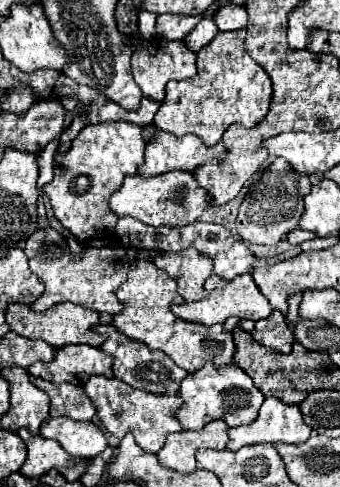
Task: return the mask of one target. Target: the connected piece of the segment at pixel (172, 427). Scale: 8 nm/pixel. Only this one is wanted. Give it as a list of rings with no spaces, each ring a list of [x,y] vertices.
[[[92,377],[84,389],[96,405],[96,413],[102,425],[118,439],[122,439],[126,433],[132,433],[136,443],[148,453],[158,453],[166,441],[166,435],[182,431],[182,425],[174,417],[174,411],[182,407],[182,399],[178,395],[152,395],[148,391],[134,389],[120,379],[108,377]]]

